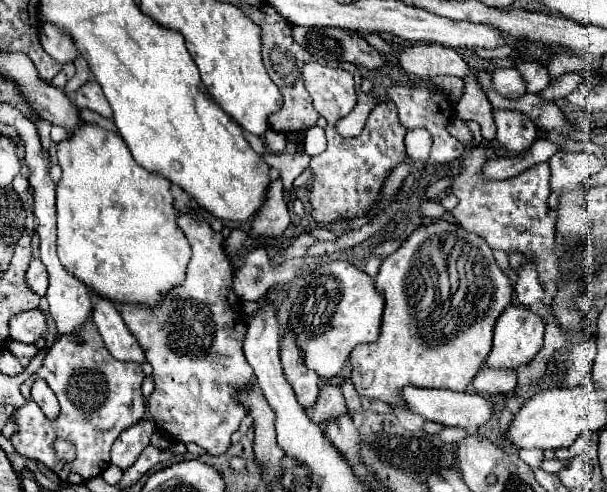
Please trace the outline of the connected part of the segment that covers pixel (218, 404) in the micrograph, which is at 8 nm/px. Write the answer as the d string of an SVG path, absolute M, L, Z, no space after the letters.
M189 214L179 216L179 228L185 232L193 248L185 282L159 308L119 304L119 314L123 316L127 328L143 346L147 362L153 366L155 390L147 406L157 428L163 430L163 434L173 438L175 442L183 442L183 444L193 442L203 450L207 450L207 454L219 456L227 452L231 444L229 440L231 434L239 428L241 420L247 416L245 408L233 398L233 394L241 388L253 386L257 380L241 348L247 332L247 324L241 318L243 316L241 300L233 292L233 264L223 250L225 240L221 232L213 232L205 220L195 220Z

